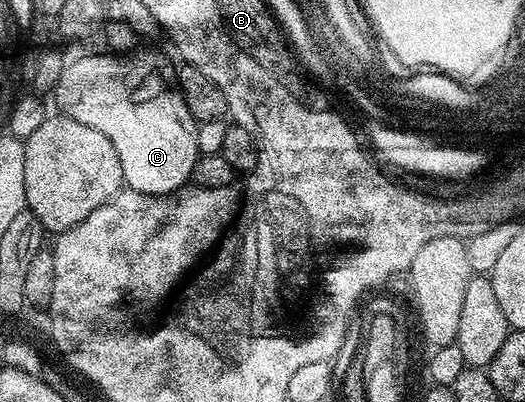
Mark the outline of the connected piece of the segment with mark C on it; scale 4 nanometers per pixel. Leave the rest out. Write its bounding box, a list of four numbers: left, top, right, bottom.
[52,50,198,195]

